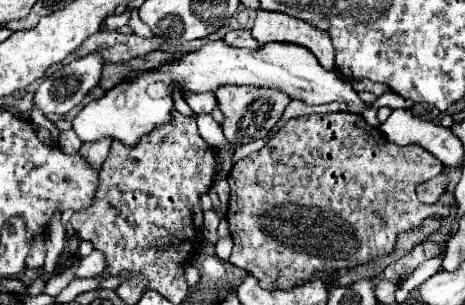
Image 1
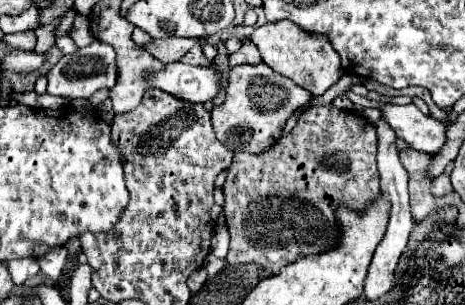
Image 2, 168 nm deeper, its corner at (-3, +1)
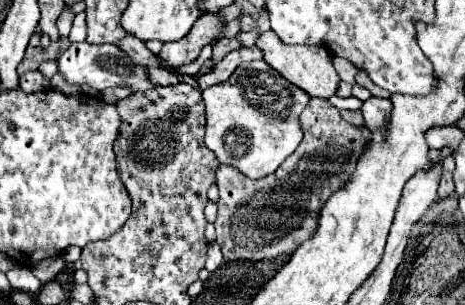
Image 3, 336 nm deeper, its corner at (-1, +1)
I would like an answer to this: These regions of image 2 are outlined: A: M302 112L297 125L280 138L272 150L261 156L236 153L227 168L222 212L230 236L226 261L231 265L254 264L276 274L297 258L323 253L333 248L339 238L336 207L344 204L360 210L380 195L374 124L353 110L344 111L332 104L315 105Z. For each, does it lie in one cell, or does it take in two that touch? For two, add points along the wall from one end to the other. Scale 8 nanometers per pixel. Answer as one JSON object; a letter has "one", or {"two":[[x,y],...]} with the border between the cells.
{"A":"one"}

